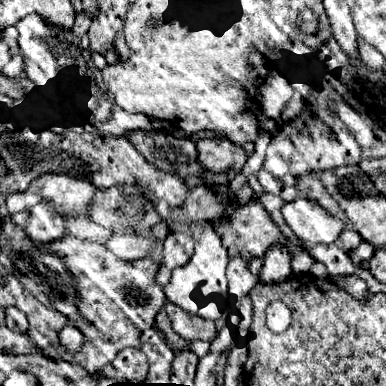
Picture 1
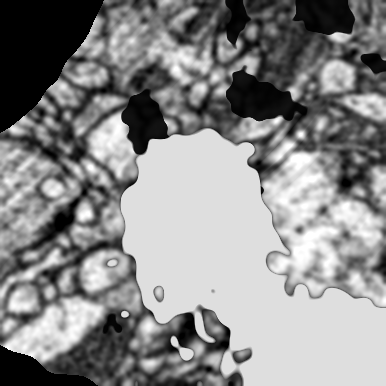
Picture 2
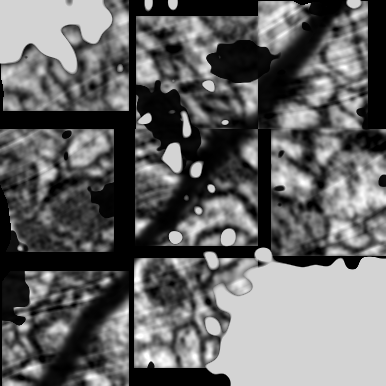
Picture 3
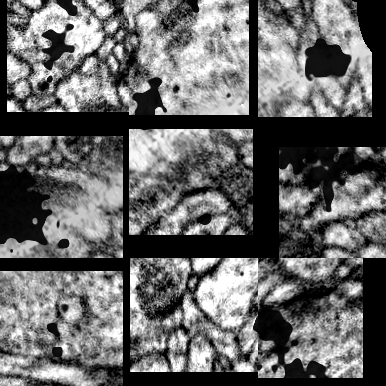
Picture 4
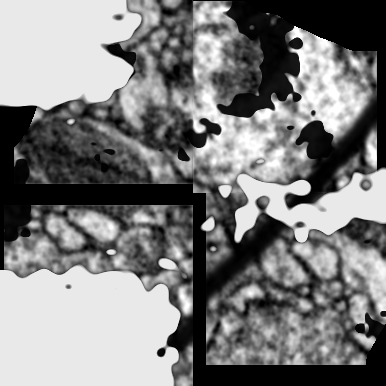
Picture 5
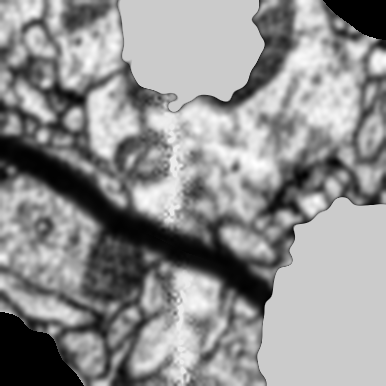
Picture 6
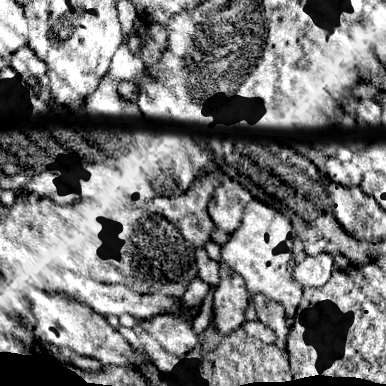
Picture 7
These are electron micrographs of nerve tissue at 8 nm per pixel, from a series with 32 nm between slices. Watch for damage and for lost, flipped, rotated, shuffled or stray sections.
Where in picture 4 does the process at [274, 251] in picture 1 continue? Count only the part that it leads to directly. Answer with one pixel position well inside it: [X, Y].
[281, 295]

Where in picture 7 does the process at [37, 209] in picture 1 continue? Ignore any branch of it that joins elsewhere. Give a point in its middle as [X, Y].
[46, 185]

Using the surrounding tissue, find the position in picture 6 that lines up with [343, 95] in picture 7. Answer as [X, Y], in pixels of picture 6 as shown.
[315, 164]

